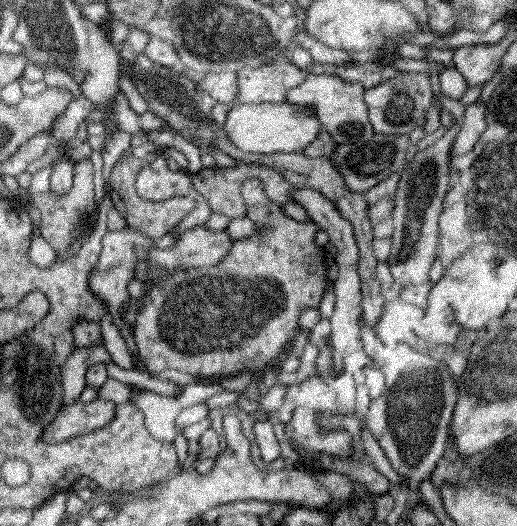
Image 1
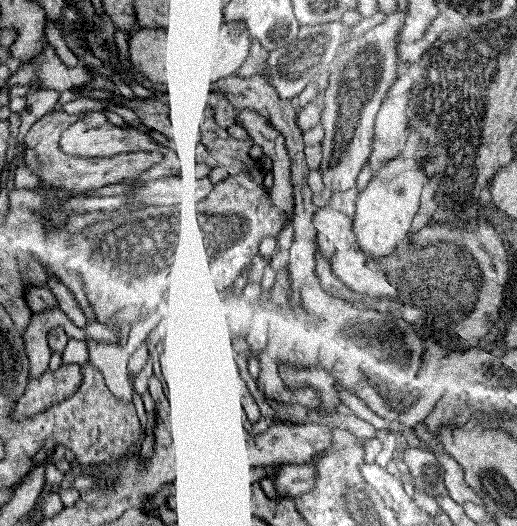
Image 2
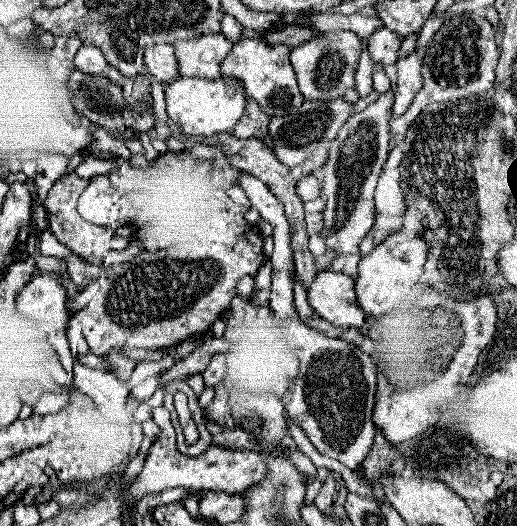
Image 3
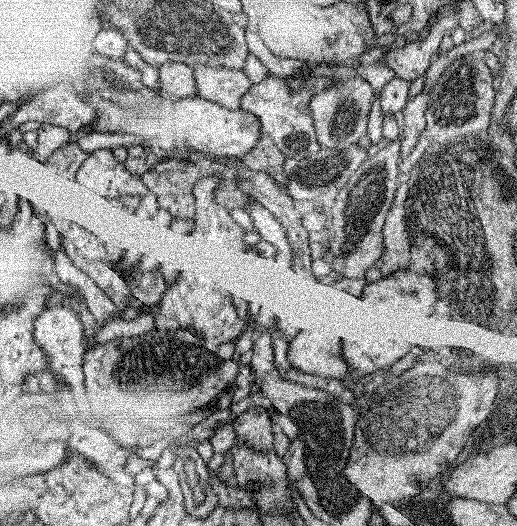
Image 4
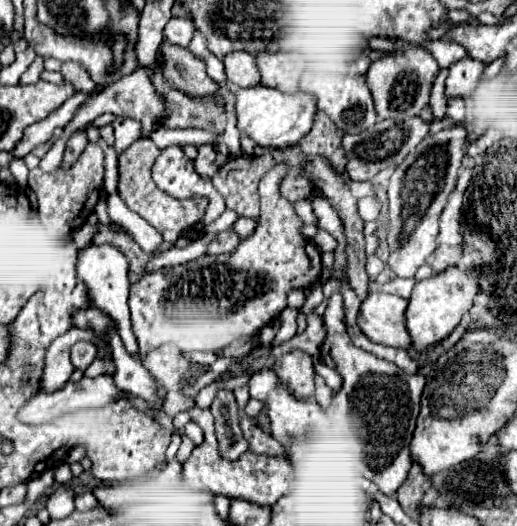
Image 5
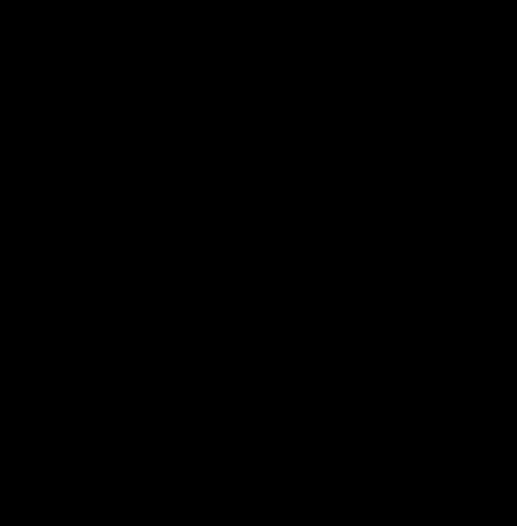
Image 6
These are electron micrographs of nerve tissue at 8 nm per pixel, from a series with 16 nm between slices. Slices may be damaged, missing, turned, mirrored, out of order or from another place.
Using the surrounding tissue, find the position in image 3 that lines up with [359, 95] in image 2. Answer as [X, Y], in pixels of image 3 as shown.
[357, 171]

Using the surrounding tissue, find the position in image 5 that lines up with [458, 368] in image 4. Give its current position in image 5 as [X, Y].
[504, 332]

